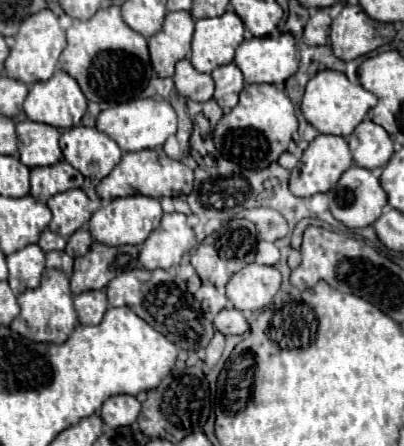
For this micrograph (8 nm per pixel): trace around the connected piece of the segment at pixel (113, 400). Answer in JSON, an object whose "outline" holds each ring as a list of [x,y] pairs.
{"outline":[[[115,395],[103,403],[101,419],[115,429],[137,421],[139,411],[141,411],[141,403],[133,395]]]}

